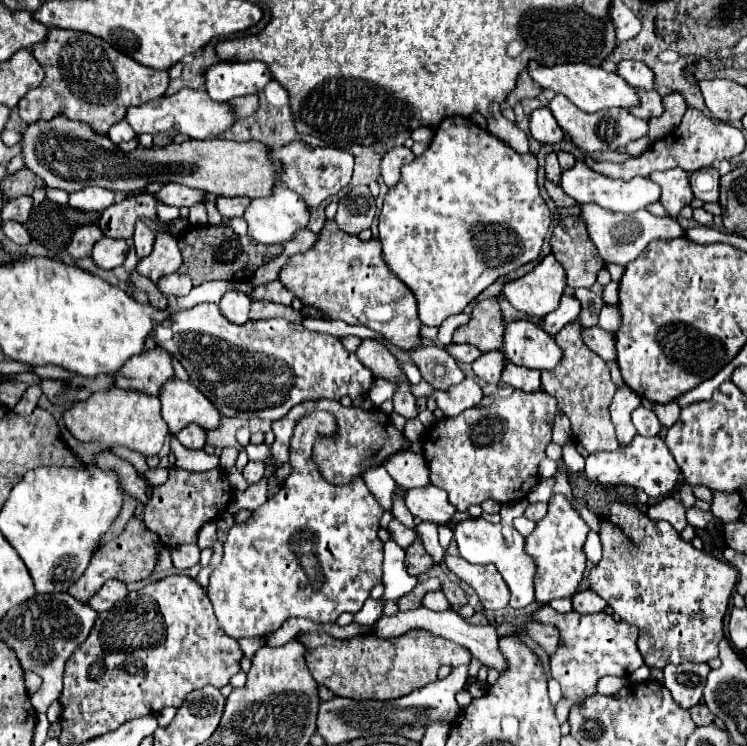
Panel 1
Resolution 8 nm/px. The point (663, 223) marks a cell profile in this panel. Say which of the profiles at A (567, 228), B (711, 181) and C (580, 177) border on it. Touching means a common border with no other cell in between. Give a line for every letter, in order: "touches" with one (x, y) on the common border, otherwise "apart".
A: touches (592, 240)
B: apart
C: touches (612, 210)

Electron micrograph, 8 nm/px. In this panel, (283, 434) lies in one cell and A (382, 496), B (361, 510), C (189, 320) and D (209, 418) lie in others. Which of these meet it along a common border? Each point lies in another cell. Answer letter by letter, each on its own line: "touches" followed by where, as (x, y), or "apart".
A: touches (374, 467)
B: touches (315, 443)
C: touches (304, 402)
D: apart

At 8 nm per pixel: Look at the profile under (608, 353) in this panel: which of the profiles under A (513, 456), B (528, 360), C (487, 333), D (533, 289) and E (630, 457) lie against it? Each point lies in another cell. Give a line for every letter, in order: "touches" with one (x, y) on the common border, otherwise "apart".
A: apart
B: apart
C: apart
D: apart
E: apart

